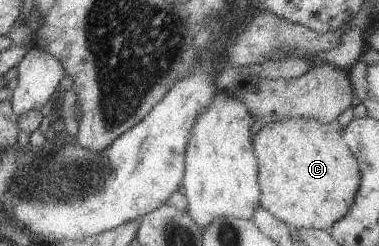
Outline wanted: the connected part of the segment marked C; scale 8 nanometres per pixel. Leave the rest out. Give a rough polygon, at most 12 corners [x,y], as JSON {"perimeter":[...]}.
{"perimeter":[[273,120],[251,135],[259,206],[329,228],[360,171],[338,121]]}

